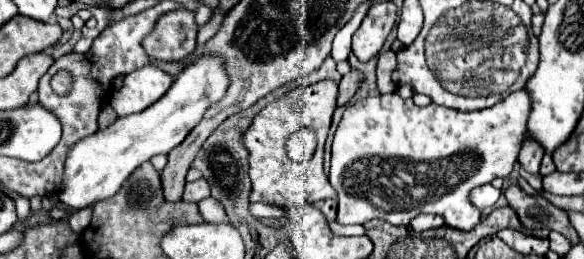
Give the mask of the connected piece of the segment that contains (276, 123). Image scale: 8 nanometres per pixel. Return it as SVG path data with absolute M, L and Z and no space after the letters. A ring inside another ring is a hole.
M319 81L309 87L297 87L277 101L269 103L261 109L255 119L251 121L249 129L243 133L243 147L249 151L249 177L253 183L251 201L253 203L269 203L277 207L299 207L311 205L321 199L335 199L337 193L327 181L323 173L323 145L327 139L327 131L331 125L331 115L335 111L337 99L337 83L335 81ZM311 105L311 107L309 107ZM311 109L311 127L315 127L317 147L311 161L295 163L289 159L285 151L285 141L301 127L301 119L309 119L305 113Z

